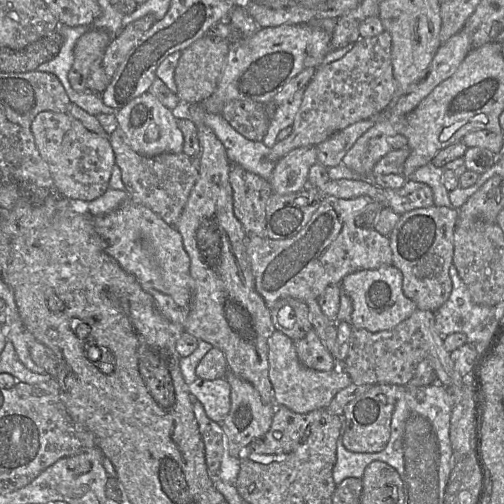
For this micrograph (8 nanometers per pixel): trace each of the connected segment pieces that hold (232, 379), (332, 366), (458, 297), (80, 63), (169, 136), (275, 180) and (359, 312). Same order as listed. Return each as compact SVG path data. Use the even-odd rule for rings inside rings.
M228 371L225 379L231 386L230 410L221 425L227 436L227 452L241 459L246 447L269 431L276 405L264 403L252 384L232 372Z
M313 329L304 338L294 341L294 344L298 359L306 368L330 372L340 367Z
M452 264L449 269L452 292L449 299L435 312L435 326L442 337L473 331L486 318L494 316L494 307L481 306L472 301L466 284Z
M92 29L84 33L74 46L74 63L68 73L71 87L86 92L90 73L101 66L102 58L112 38L105 30Z
M149 91L118 110L116 119L128 144L138 154L155 156L162 153L181 153L183 151L183 134L178 127L177 119L173 112Z
M305 146L292 150L281 158L269 180L273 193L291 194L309 185L310 168L318 162L317 146Z
M394 265L360 270L345 276L341 282L341 289L352 301L351 324L353 329L364 329L375 333L393 329L409 318L418 307L404 294L402 282L402 273Z

